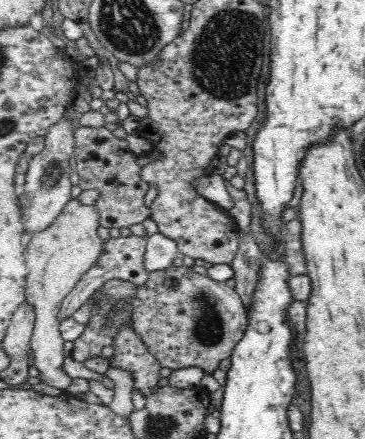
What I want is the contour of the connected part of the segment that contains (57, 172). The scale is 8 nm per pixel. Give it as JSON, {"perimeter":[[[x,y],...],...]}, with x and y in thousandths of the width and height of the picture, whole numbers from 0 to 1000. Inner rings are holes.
{"perimeter":[[[167,269],[148,280],[118,310],[121,337],[90,353],[77,371],[68,419],[49,437],[49,458],[60,485],[66,526],[107,531],[123,526],[151,508],[184,460],[195,458],[195,412],[189,390],[195,380],[195,355],[203,353],[203,303],[200,278],[186,269]]]}

